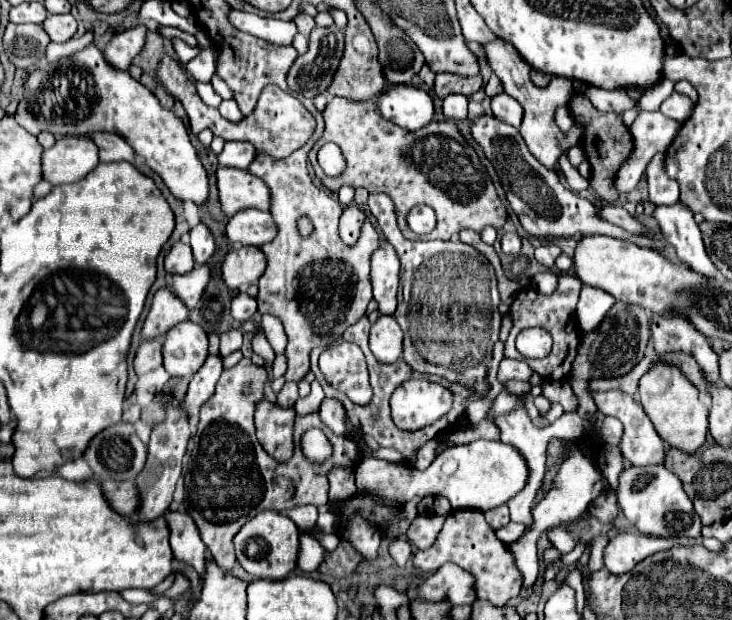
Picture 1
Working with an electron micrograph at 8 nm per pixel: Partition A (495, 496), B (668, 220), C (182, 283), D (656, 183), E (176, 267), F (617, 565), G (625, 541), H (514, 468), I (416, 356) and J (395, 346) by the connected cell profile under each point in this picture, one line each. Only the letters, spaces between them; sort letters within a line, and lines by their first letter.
A H
B
C
D
E
F G
I
J

